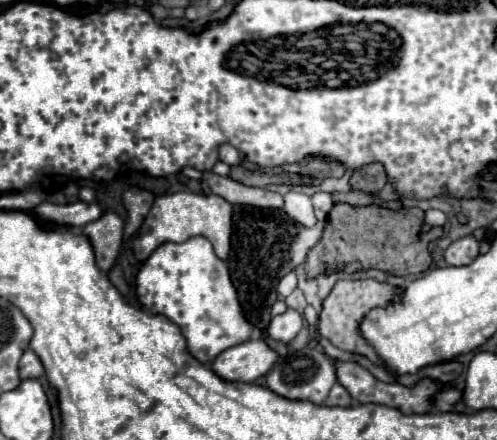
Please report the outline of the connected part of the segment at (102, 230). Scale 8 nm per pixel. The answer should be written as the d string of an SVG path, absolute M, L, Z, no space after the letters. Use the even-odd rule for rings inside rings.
M104 212L100 220L88 222L82 228L84 236L90 240L94 254L96 254L96 264L102 272L108 272L110 266L116 260L116 254L122 244L122 220L114 212Z

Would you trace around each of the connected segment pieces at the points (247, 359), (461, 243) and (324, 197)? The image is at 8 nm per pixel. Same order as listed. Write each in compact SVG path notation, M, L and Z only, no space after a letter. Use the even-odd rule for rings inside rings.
M258 338L224 350L212 362L212 370L224 380L254 382L256 378L264 376L276 364L276 360L278 352Z
M464 236L448 246L444 258L450 266L466 266L472 264L478 254L480 254L480 242L474 236Z
M316 192L316 194L312 196L312 204L314 204L316 218L318 218L318 220L326 220L328 212L330 212L332 206L334 206L334 200L332 200L332 194L328 194L328 192Z

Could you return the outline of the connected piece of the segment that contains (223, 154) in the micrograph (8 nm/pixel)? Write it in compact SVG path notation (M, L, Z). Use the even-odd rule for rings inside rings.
M222 144L222 146L220 146L220 160L226 162L228 166L234 166L234 164L238 164L242 158L240 158L240 154L238 154L238 150L236 150L234 146Z

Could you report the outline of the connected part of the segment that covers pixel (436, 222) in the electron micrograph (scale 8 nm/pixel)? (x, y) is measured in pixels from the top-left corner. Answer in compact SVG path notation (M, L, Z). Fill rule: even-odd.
M428 210L424 220L426 220L426 222L424 222L422 230L426 232L426 230L430 230L432 226L444 226L444 224L448 222L448 216L446 216L442 210Z

